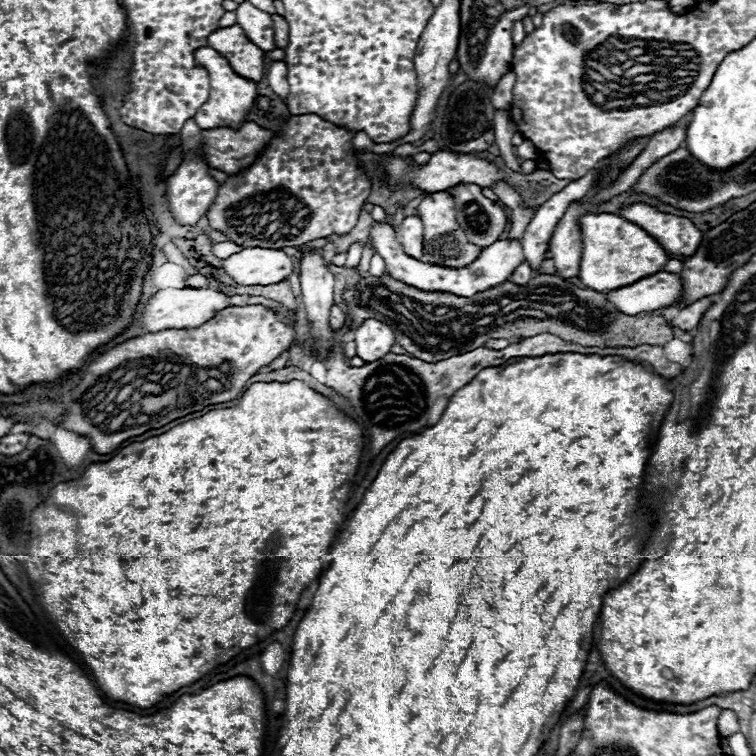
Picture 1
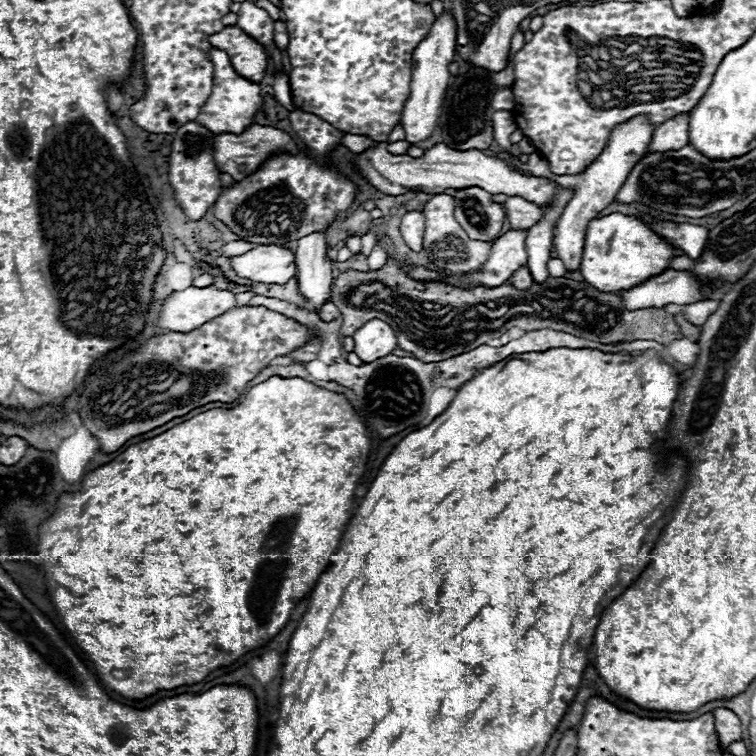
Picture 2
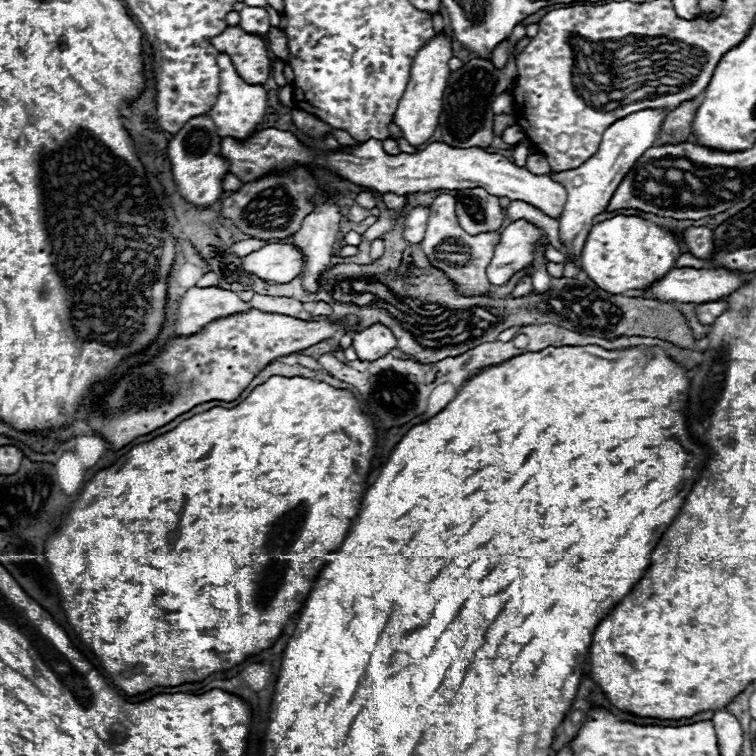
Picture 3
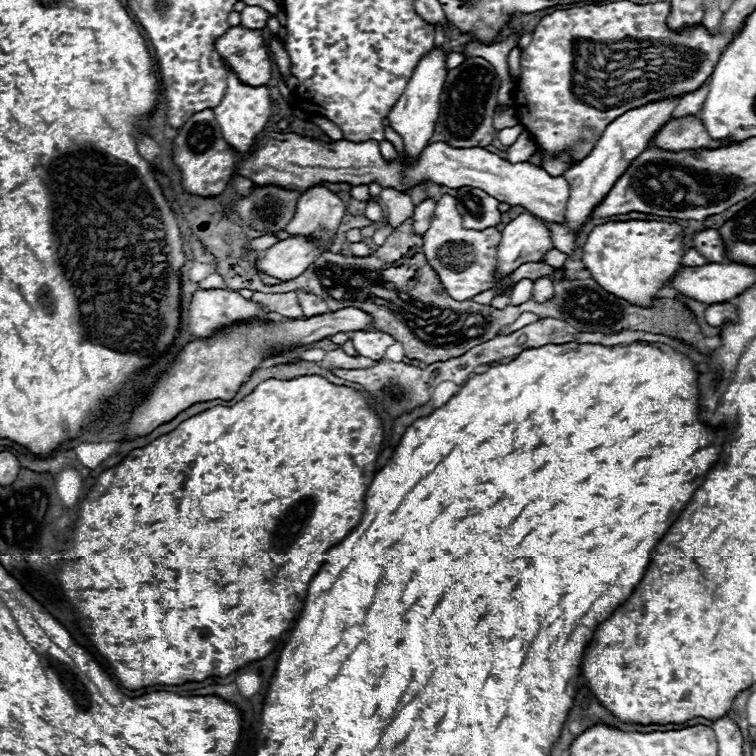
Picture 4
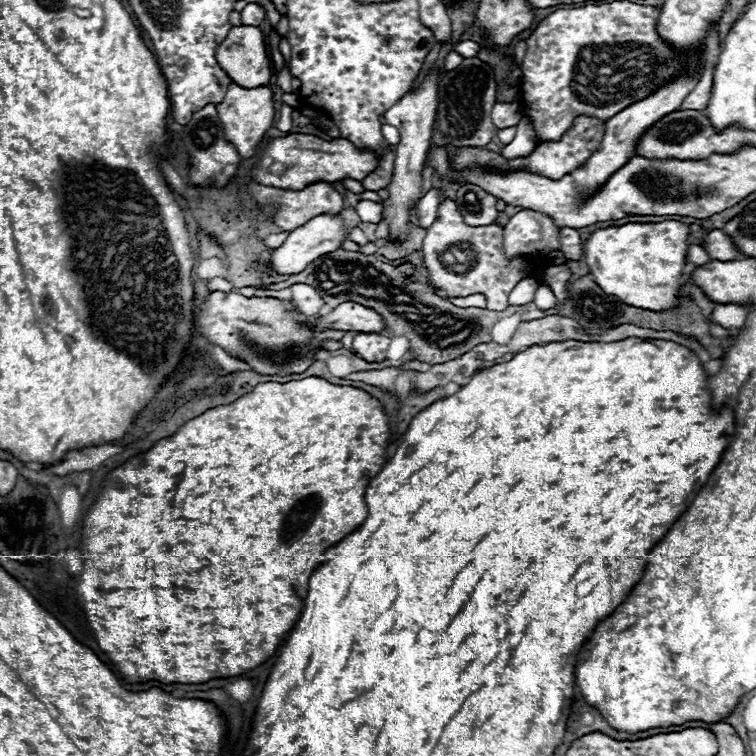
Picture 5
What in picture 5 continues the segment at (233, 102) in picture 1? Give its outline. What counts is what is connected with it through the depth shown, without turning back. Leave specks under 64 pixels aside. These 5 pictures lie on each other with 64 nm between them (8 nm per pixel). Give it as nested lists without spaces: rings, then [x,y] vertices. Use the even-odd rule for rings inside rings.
[[[236,82],[228,86],[228,92],[224,100],[216,106],[218,118],[224,126],[224,136],[228,142],[232,142],[242,158],[250,158],[256,154],[258,144],[262,142],[264,134],[274,122],[274,102],[272,102],[272,90],[268,86],[260,88],[242,88]]]

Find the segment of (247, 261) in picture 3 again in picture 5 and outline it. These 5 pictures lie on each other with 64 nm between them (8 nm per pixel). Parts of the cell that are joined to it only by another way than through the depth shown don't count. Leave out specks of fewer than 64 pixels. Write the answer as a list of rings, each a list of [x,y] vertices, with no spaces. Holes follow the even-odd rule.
[[[316,216],[314,220],[310,220],[310,224],[306,224],[304,228],[294,230],[282,246],[272,248],[270,256],[268,256],[268,266],[276,272],[276,274],[284,274],[284,276],[292,276],[302,272],[310,262],[314,262],[318,256],[326,254],[326,252],[334,252],[342,246],[342,242],[346,240],[346,230],[344,230],[344,220],[340,216]]]

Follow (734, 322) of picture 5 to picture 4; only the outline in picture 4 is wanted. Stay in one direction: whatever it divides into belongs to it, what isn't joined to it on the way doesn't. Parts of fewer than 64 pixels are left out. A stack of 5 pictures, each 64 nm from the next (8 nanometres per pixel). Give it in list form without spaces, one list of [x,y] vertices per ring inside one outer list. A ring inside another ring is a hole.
[[[720,302],[720,304],[710,304],[704,312],[704,320],[710,326],[720,326],[726,320],[734,320],[734,306],[730,302]]]

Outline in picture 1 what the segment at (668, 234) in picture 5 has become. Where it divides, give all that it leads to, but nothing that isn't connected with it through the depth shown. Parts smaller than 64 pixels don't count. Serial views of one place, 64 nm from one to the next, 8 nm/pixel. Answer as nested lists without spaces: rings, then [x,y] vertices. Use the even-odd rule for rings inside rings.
[[[586,214],[580,218],[582,230],[582,258],[580,258],[580,274],[584,286],[604,292],[618,290],[622,286],[634,284],[640,278],[652,276],[662,270],[668,262],[668,254],[662,246],[646,234],[640,226],[628,222],[616,214]]]

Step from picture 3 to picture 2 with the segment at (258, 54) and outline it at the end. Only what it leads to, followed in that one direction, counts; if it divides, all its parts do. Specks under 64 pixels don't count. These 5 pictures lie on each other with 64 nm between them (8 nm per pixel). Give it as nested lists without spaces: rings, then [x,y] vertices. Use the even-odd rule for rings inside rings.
[[[226,26],[208,38],[210,44],[218,50],[224,50],[230,56],[232,68],[250,82],[260,82],[266,76],[268,56],[266,50],[254,42],[238,26]]]

